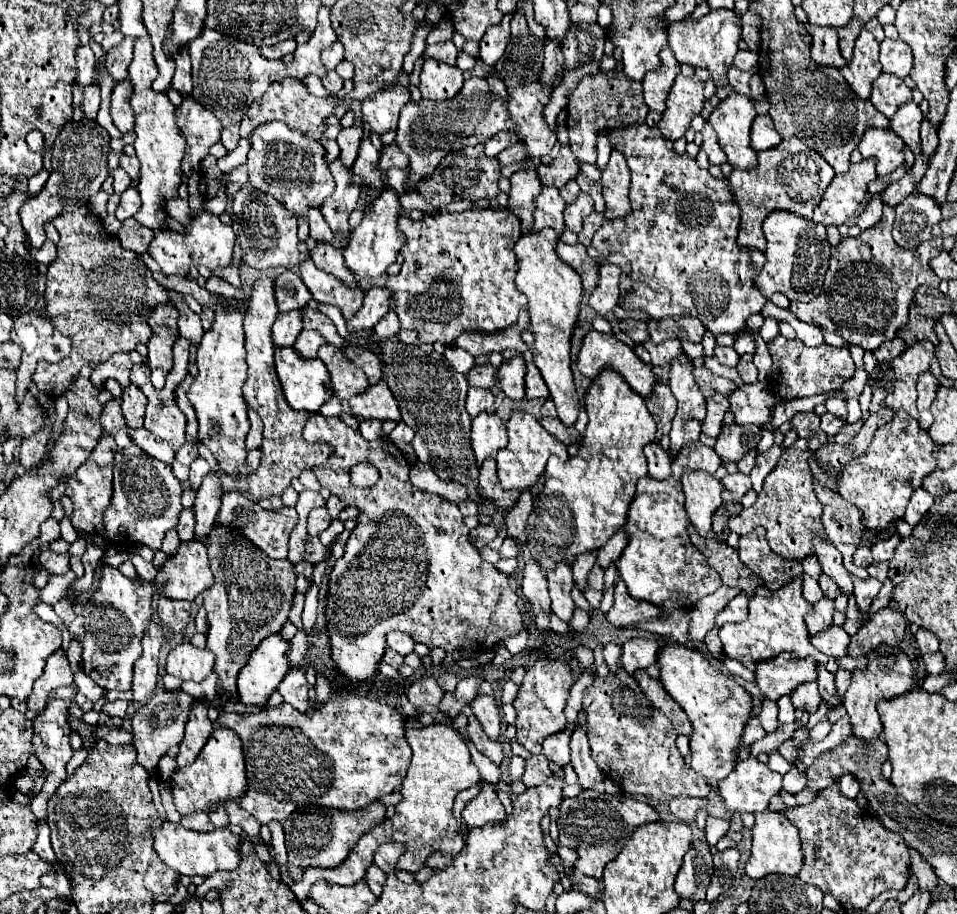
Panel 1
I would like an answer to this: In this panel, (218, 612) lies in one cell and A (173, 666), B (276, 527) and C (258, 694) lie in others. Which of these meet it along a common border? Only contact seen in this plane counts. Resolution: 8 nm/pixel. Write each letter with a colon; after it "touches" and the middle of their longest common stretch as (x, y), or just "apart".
A: touches (214, 657)
B: touches (250, 541)
C: touches (246, 662)

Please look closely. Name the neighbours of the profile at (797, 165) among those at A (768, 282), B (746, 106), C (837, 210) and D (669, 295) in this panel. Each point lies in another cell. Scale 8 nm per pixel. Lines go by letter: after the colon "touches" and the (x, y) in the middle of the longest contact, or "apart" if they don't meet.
A: touches (773, 211)
B: touches (751, 167)
C: touches (822, 196)
D: touches (739, 220)

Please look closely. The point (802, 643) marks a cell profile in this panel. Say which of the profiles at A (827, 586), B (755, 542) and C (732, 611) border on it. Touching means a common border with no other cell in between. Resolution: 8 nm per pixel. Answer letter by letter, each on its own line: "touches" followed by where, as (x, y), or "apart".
A: apart
B: touches (781, 585)
C: touches (743, 619)

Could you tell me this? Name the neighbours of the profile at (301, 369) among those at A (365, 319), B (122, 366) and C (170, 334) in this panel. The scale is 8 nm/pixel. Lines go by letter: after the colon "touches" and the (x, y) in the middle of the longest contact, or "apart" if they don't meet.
A: apart
B: apart
C: apart

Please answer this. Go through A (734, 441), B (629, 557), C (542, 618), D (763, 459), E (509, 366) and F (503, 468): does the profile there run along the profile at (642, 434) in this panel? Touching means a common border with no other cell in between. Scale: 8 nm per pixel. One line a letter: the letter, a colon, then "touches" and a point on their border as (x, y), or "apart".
A: apart
B: touches (632, 499)
C: touches (537, 562)
D: apart
E: apart
F: touches (557, 457)

